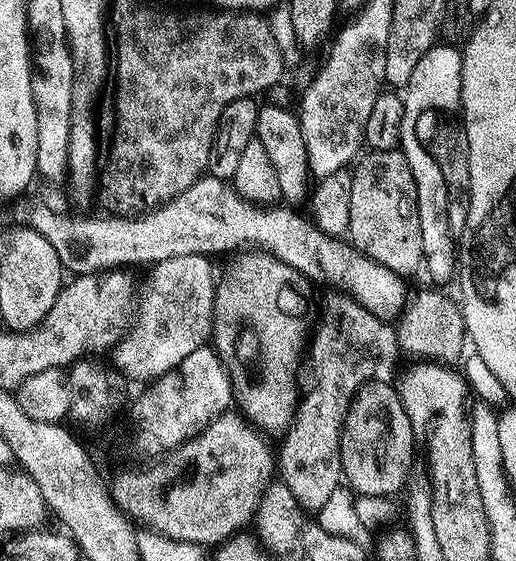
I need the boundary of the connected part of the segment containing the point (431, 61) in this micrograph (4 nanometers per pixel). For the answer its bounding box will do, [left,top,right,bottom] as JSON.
[400,42,462,286]

